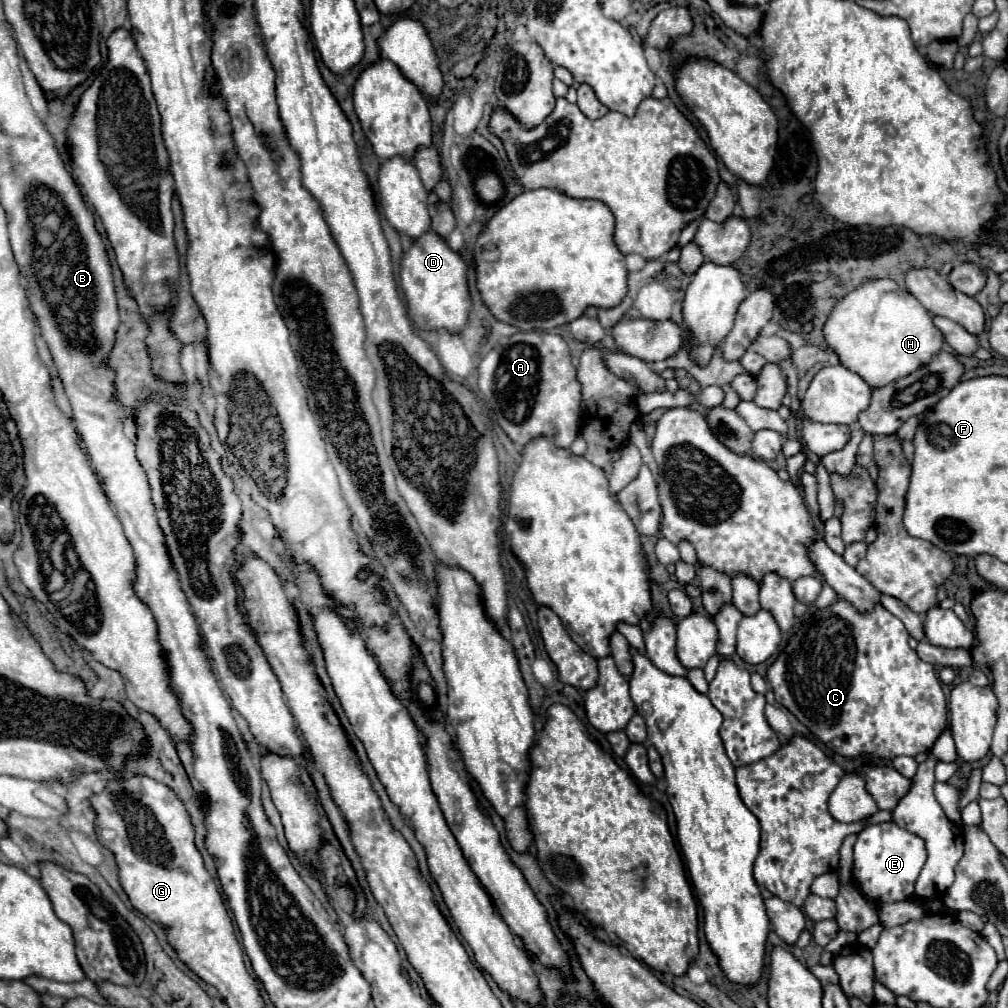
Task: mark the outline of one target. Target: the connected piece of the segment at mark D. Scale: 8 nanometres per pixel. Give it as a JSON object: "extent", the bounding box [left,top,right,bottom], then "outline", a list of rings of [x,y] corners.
{"extent":[401,231,469,333],"outline":[[[435,231],[423,233],[419,239],[411,241],[411,247],[403,253],[401,259],[401,287],[407,297],[409,315],[419,329],[441,329],[445,327],[449,333],[459,333],[465,327],[469,313],[469,289],[467,289],[467,265],[457,251],[453,251],[443,237],[435,237]]]}

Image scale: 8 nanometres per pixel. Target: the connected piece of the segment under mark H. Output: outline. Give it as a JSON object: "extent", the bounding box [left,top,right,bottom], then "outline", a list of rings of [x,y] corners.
{"extent":[823,279,943,387],"outline":[[[875,279],[847,293],[833,307],[823,335],[837,351],[841,363],[853,373],[859,373],[871,387],[883,387],[915,373],[915,369],[927,365],[943,345],[943,335],[933,325],[929,311],[893,279]]]}

